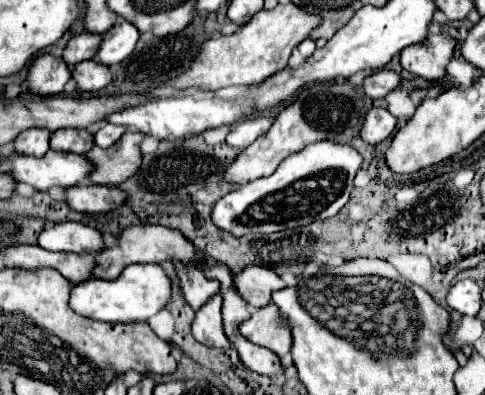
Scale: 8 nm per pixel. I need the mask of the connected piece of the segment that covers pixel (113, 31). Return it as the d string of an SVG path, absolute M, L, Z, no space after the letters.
M118 20L102 40L102 46L98 50L98 62L106 66L120 64L136 50L138 40L140 40L140 30L136 30L136 26L132 26L128 20Z

